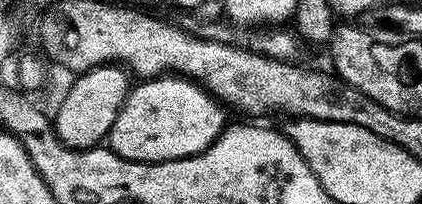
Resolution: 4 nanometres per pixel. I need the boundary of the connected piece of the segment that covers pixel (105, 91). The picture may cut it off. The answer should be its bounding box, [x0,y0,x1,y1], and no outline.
[55,64,131,150]

